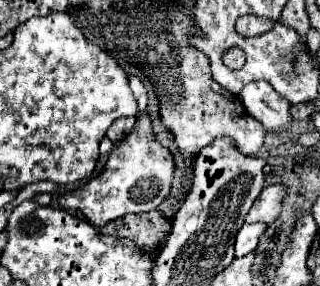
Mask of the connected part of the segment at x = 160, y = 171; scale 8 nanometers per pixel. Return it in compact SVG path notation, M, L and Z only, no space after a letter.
M148 113L136 117L136 125L128 137L118 141L108 155L100 175L88 179L76 189L62 193L58 197L60 207L76 209L88 219L94 227L104 227L110 221L116 221L128 213L144 213L158 209L160 203L170 197L172 181L176 173L176 161L168 147L156 141L152 131L152 119Z

